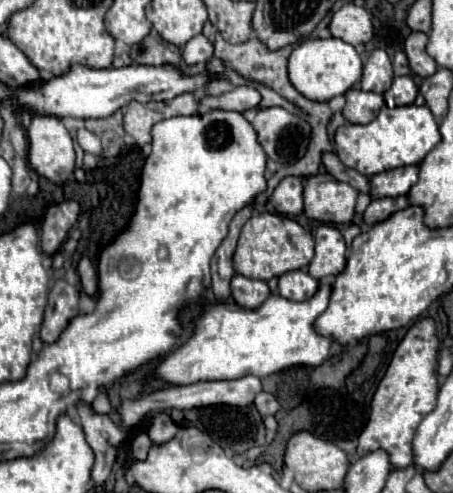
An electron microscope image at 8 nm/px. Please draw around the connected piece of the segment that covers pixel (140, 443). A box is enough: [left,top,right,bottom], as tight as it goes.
[132,432,152,460]

